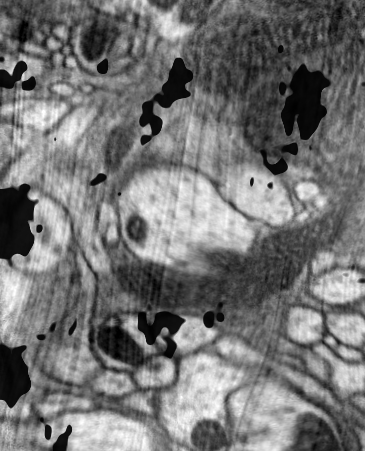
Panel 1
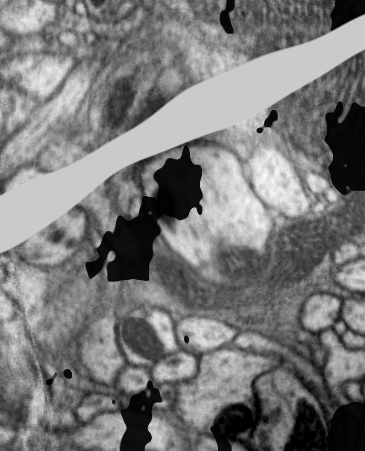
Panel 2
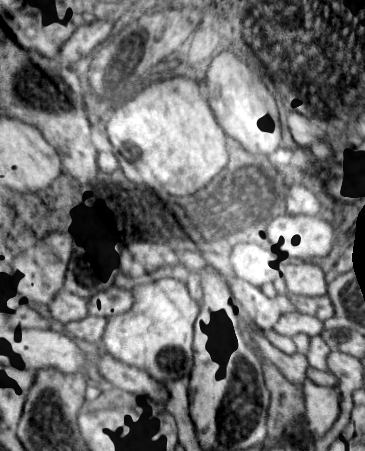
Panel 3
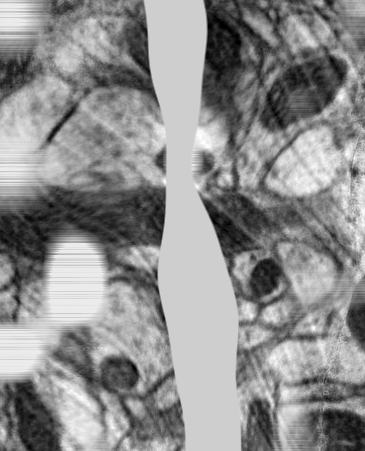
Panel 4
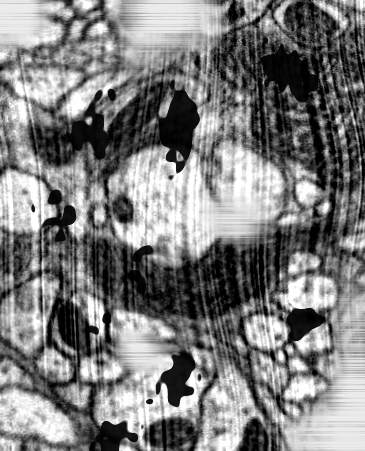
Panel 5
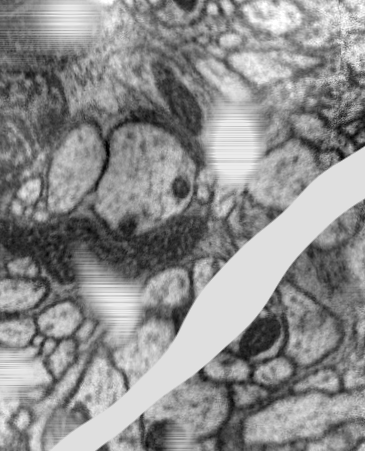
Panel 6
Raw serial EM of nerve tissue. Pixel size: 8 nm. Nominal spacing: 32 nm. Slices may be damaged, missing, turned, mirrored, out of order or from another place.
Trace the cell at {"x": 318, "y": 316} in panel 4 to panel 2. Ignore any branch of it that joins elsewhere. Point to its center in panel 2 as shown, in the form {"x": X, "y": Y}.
{"x": 89, "y": 409}

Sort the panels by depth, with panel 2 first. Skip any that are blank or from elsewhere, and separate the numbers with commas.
2, 1, 6, 5, 3, 4

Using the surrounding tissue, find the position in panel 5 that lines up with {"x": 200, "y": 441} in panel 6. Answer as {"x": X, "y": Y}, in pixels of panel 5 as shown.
{"x": 125, "y": 445}

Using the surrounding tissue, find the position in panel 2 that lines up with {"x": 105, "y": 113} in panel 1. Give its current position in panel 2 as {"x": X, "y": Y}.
{"x": 108, "y": 65}

